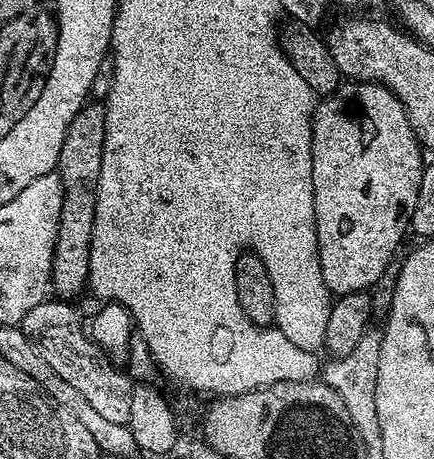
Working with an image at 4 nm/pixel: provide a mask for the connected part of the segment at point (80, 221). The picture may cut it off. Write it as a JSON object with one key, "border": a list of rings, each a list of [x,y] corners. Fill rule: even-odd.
{"border":[[[89,101],[74,113],[70,129],[66,129],[66,141],[62,141],[62,153],[58,164],[58,174],[64,192],[62,193],[62,213],[58,225],[58,237],[54,245],[51,290],[57,296],[80,297],[89,290],[90,245],[94,233],[94,209],[98,193],[99,174],[102,173],[103,141],[106,137],[106,113],[104,103]]]}

